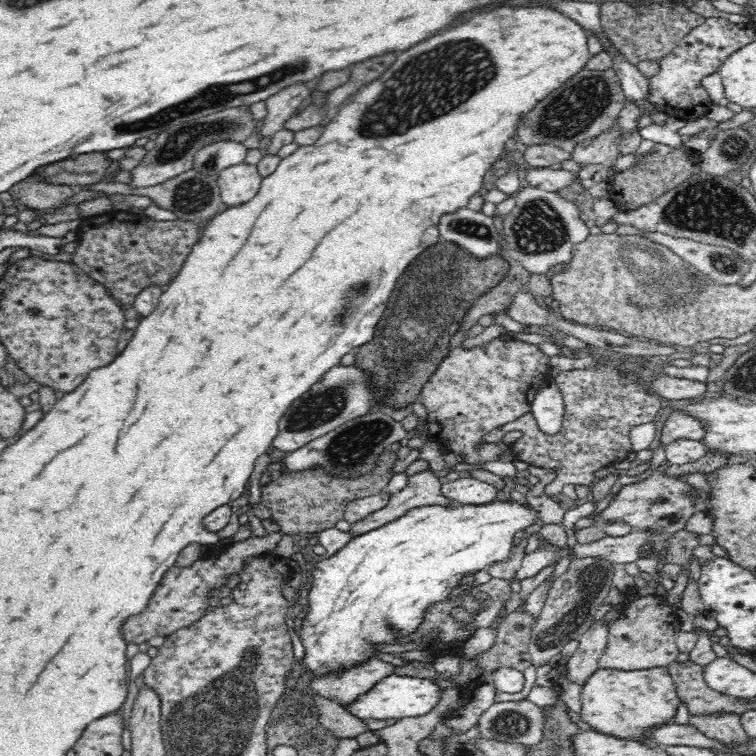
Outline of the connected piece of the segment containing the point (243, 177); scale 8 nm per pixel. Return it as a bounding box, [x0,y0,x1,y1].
[216,163,263,208]

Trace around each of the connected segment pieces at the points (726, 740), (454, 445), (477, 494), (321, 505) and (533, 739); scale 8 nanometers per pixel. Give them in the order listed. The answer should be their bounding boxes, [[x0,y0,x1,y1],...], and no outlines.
[[689,713,749,747],[422,336,550,465],[442,477,497,504],[260,449,396,535],[478,699,544,747]]

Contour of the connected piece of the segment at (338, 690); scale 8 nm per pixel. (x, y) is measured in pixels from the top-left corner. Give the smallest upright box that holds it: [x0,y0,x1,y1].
[309,659,396,706]

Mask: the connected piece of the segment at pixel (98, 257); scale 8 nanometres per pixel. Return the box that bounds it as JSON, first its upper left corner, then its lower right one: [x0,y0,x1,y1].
[69,211,202,305]

